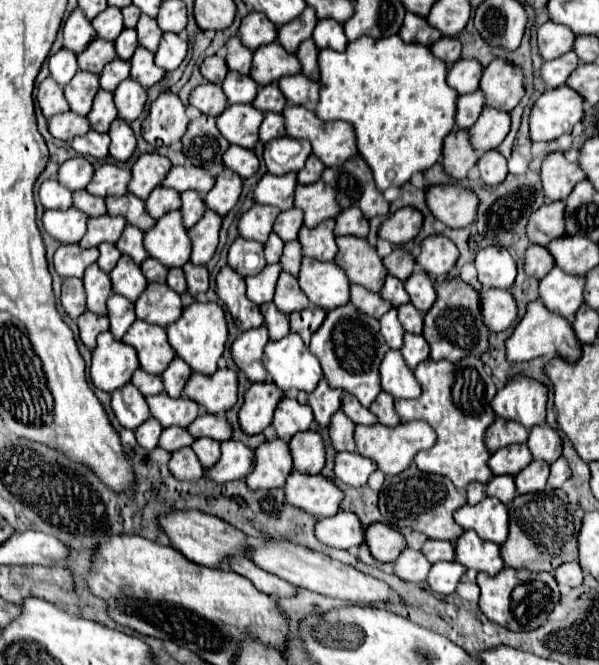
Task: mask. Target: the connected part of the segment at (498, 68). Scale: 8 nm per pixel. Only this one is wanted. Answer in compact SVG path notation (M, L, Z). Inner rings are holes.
M496 58L484 68L480 90L484 92L486 106L510 112L524 96L524 76L518 66Z

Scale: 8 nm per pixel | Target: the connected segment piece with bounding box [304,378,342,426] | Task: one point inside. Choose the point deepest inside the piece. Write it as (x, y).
(324, 401)

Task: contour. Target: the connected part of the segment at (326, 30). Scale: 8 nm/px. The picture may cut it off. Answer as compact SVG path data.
M328 18L328 20L320 20L320 22L316 24L314 34L312 34L312 40L314 40L314 44L316 44L318 50L322 50L322 48L332 48L332 50L338 50L338 52L340 52L340 50L344 50L346 44L348 44L342 26L340 26L338 22L330 20L330 18Z

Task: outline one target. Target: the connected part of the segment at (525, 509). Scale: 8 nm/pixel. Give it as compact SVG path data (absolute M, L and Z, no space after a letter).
M546 488L536 494L518 494L510 506L510 532L508 540L500 546L502 560L508 568L514 570L534 570L534 572L552 572L564 562L572 562L578 558L578 530L580 530L580 514L578 504L570 502L564 490Z

